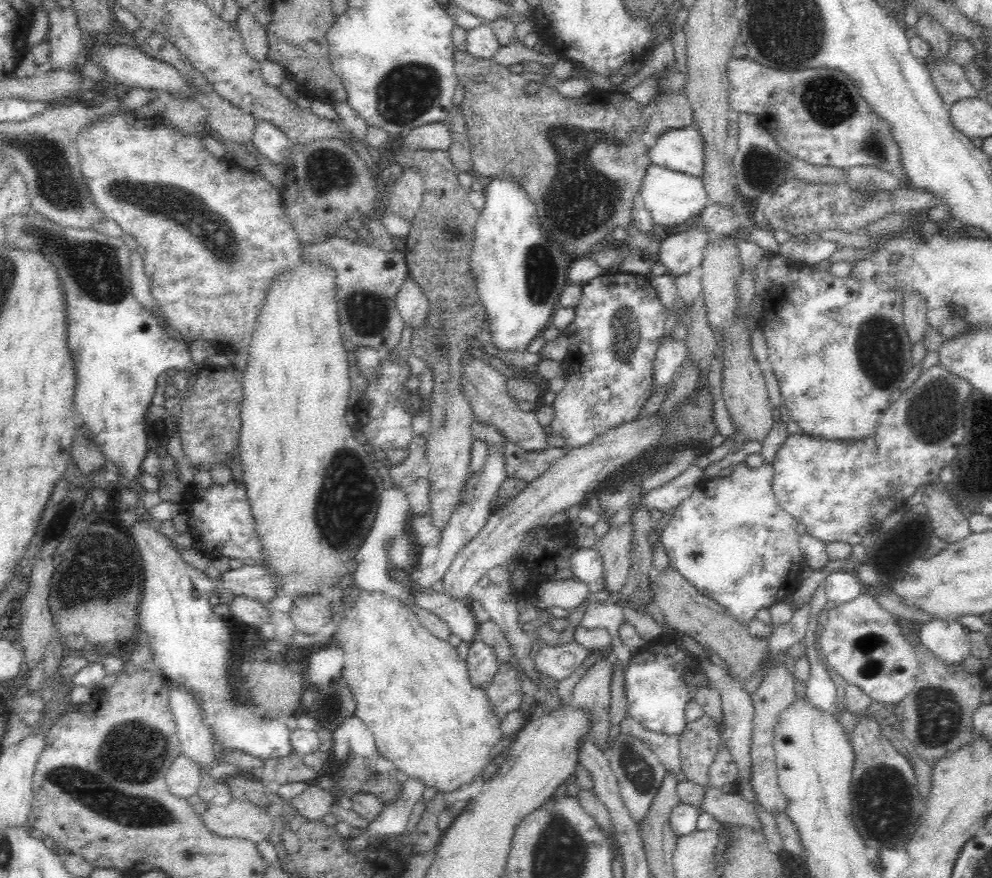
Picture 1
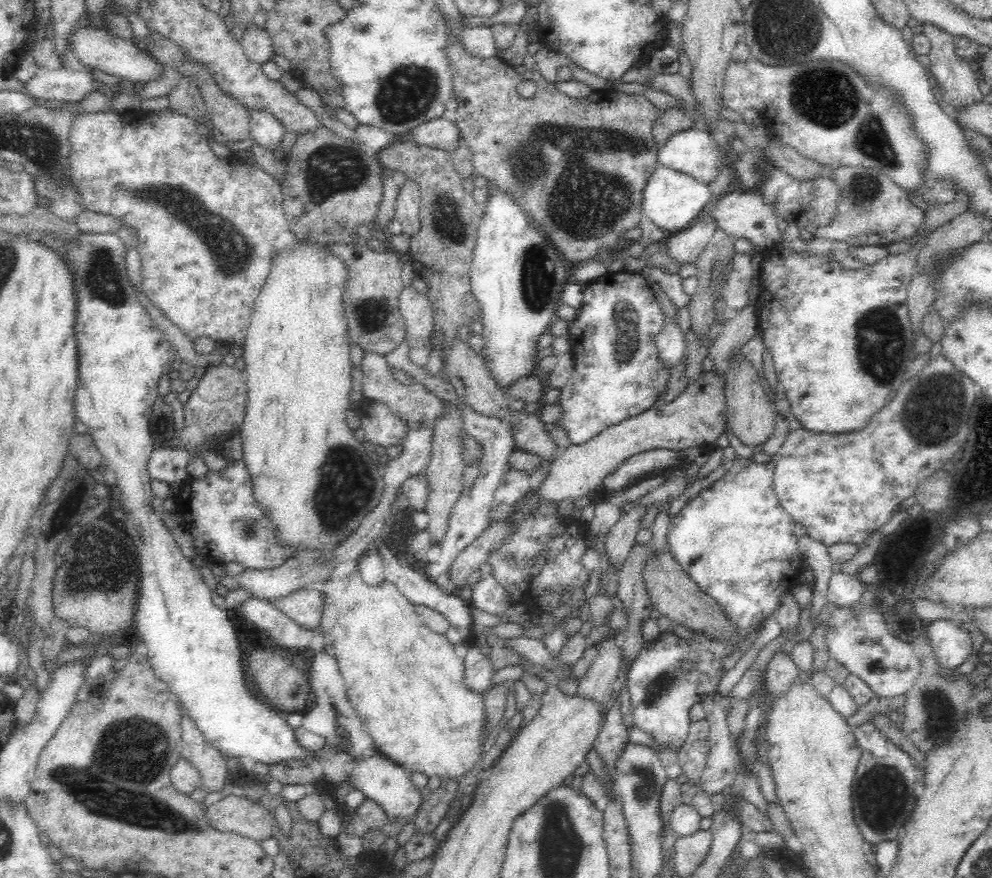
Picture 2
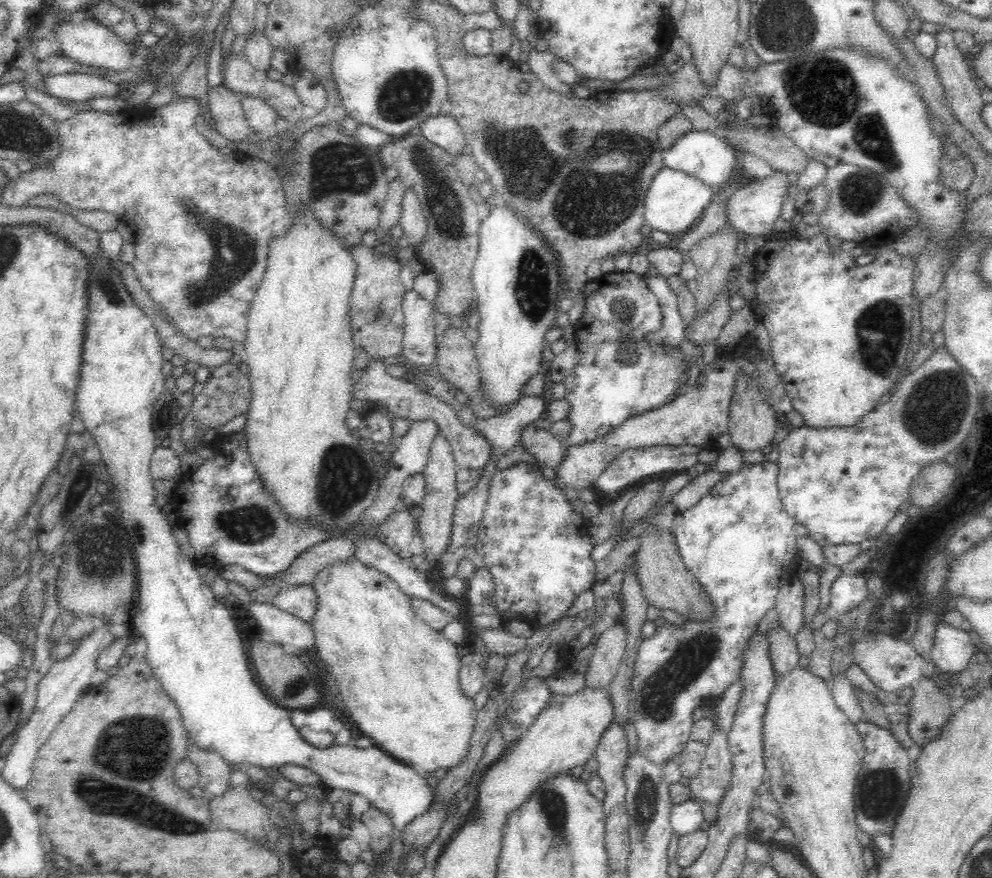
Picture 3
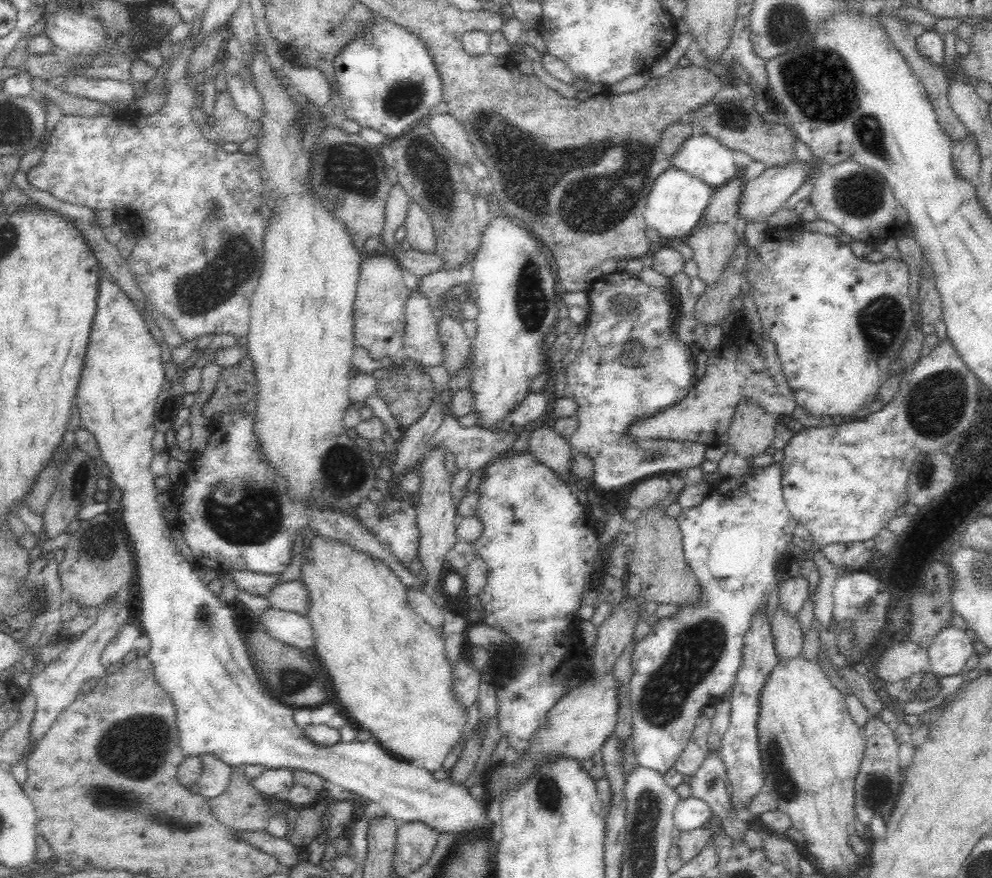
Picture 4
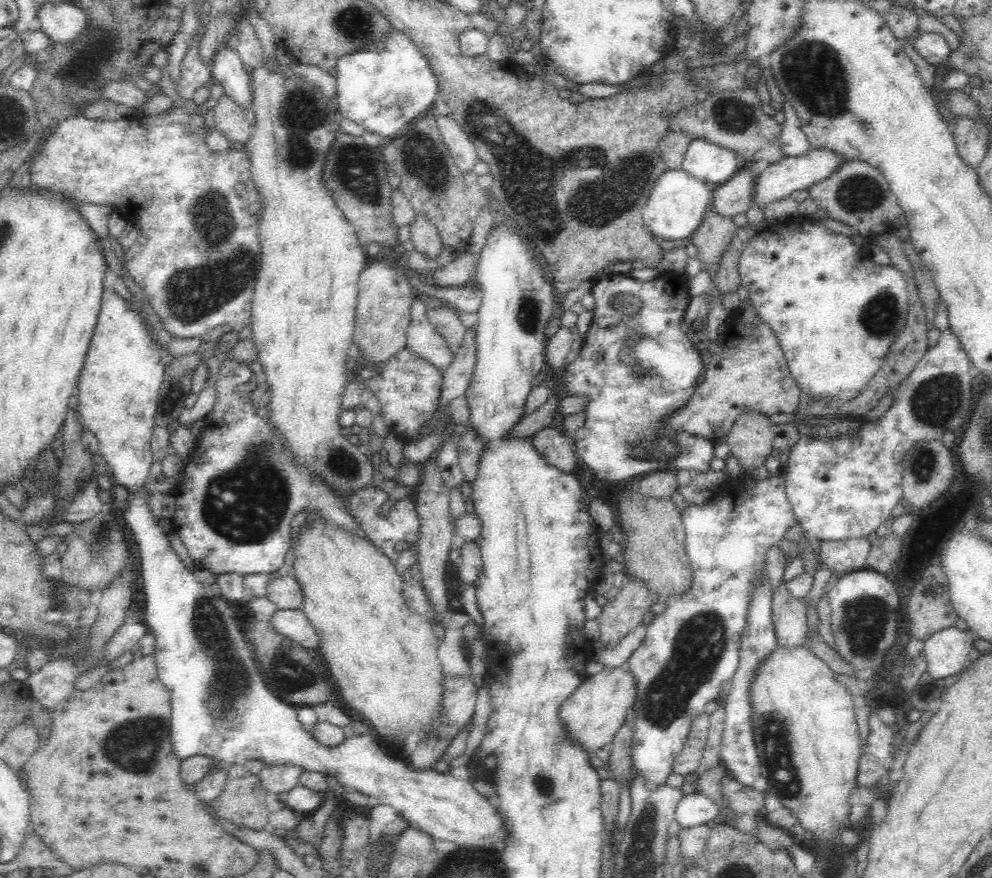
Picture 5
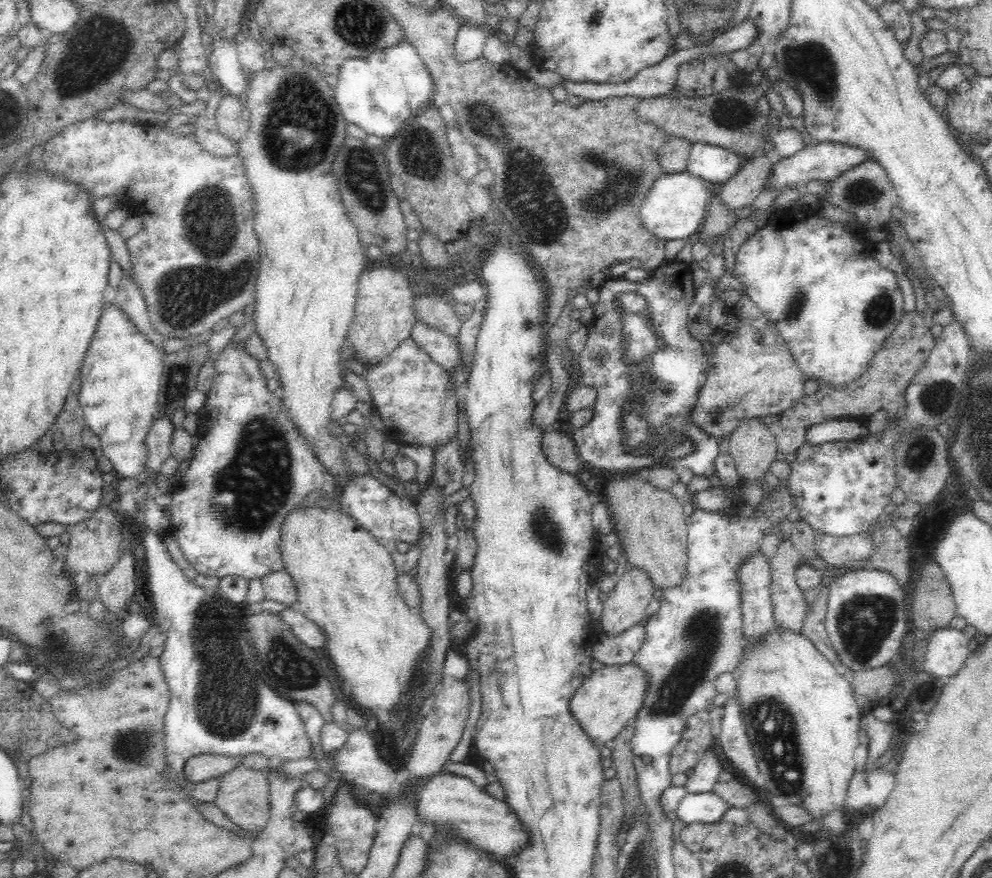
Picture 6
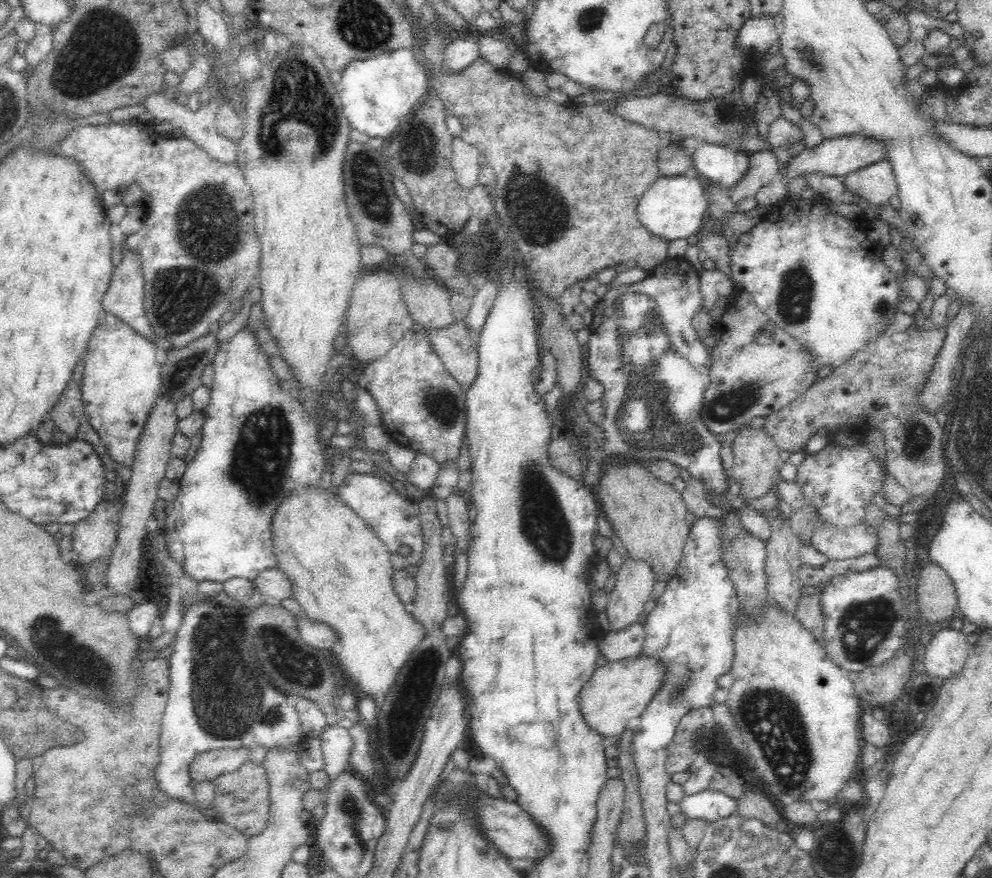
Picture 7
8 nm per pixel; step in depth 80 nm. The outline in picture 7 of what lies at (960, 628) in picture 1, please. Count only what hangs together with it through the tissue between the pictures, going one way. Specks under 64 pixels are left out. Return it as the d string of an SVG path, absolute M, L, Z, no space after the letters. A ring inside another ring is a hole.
M941 629L921 652L926 674L949 678L964 668L970 650L966 632Z

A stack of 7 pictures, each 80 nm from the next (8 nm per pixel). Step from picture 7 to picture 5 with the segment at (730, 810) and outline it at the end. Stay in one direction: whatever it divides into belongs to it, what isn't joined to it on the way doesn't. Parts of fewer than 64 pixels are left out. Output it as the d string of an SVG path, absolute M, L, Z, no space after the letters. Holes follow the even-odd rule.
M696 792L684 795L675 808L675 819L681 829L705 825L718 816L718 805Z

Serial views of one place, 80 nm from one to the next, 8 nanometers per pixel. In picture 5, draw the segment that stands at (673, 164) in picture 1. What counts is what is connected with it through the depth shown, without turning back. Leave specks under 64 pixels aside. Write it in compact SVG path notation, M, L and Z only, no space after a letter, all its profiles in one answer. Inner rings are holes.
M694 138L687 147L681 169L713 186L721 185L742 167L734 151L705 138Z

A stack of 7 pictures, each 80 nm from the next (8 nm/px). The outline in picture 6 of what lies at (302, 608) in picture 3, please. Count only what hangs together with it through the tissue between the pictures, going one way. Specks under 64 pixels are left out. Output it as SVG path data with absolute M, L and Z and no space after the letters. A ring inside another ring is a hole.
M281 569L261 577L265 599L282 603L286 607L298 605L298 589L288 572Z

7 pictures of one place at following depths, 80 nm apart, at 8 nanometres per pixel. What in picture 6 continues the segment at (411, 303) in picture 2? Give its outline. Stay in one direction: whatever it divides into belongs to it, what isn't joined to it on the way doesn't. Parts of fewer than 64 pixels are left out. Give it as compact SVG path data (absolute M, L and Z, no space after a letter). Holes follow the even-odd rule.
M417 317L412 330L410 330L410 337L416 341L416 345L426 352L435 364L446 371L450 372L461 364L456 337L448 337L448 335L428 326Z

